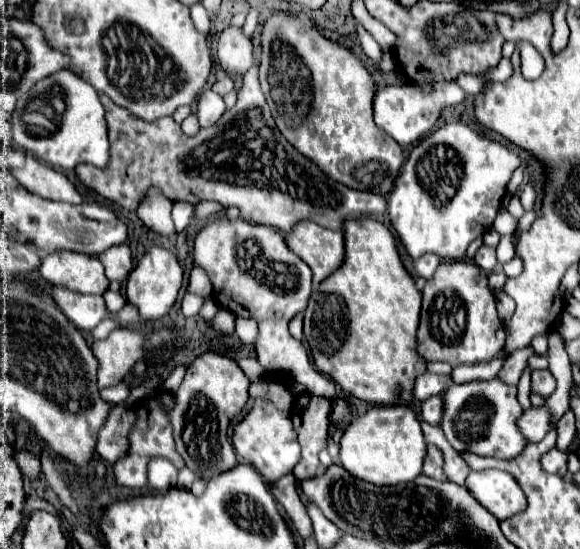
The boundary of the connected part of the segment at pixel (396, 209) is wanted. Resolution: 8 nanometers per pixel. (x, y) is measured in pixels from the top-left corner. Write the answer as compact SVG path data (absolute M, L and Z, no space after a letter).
M447 123L425 137L411 151L407 163L401 167L393 191L387 195L387 213L391 225L411 259L417 261L423 253L435 253L447 261L461 261L467 245L491 229L493 219L501 207L501 197L505 195L505 185L519 165L519 157L505 145L483 137L465 123Z

